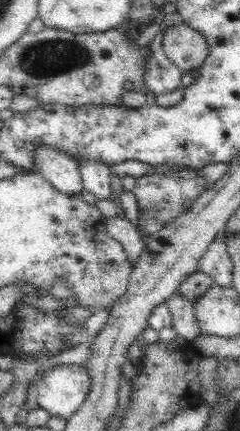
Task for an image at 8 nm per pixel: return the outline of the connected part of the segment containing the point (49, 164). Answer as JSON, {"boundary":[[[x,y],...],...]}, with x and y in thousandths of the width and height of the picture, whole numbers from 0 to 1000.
{"boundary":[[[167,339],[146,353],[142,383],[183,415],[271,452],[338,452],[346,415],[325,378],[263,350]]]}

